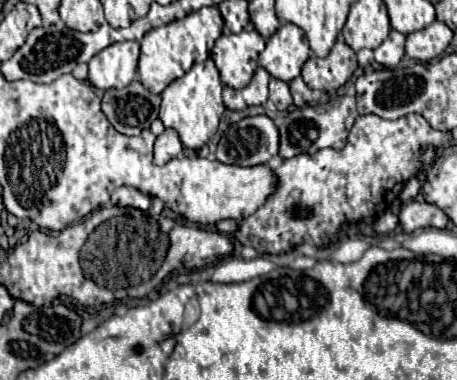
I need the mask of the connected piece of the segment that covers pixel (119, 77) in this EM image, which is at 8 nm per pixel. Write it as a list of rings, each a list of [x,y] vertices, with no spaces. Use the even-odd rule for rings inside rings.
[[[138,41],[112,43],[94,55],[88,63],[88,81],[98,89],[122,89],[128,87],[136,75],[140,59]]]

